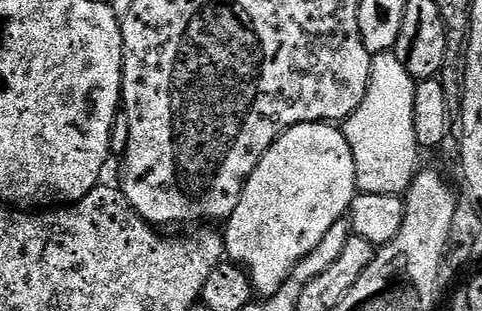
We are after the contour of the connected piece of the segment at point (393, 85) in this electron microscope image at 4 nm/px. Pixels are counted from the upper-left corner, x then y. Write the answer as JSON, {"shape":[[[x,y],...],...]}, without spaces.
{"shape":[[[396,52],[372,54],[369,87],[363,103],[343,122],[343,132],[355,155],[357,188],[371,195],[401,195],[419,172],[415,139],[415,91],[413,77]]]}

